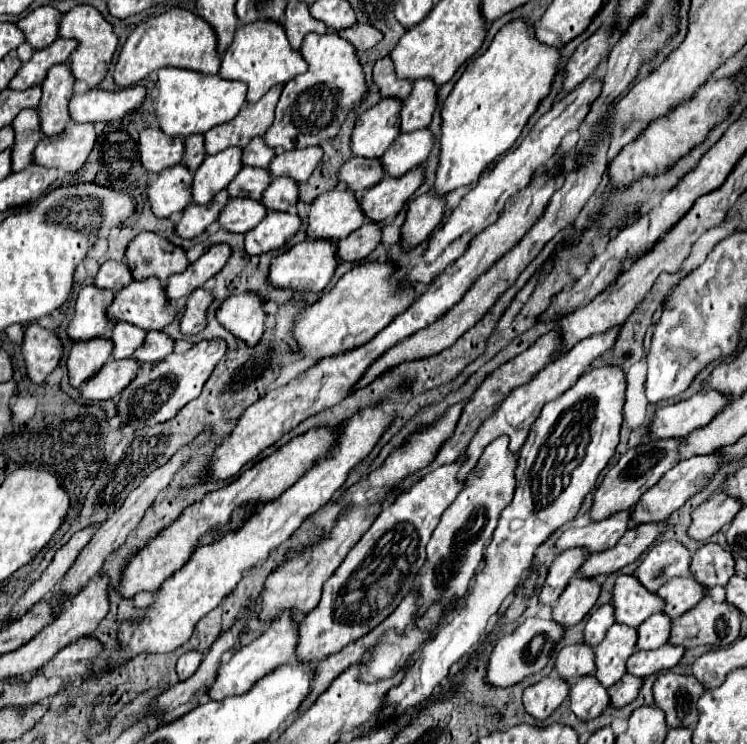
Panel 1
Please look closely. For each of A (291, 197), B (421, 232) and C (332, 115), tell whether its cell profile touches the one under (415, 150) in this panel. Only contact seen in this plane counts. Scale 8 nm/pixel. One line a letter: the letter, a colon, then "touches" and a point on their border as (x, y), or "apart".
A: apart
B: apart
C: apart

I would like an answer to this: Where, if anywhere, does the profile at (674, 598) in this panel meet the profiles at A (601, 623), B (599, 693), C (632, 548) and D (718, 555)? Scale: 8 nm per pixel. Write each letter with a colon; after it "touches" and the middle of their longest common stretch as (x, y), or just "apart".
A: apart
B: apart
C: apart
D: touches (698, 582)

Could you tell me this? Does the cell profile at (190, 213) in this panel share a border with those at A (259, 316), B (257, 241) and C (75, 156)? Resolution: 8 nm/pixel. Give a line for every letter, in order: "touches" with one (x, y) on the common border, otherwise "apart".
A: apart
B: apart
C: apart

